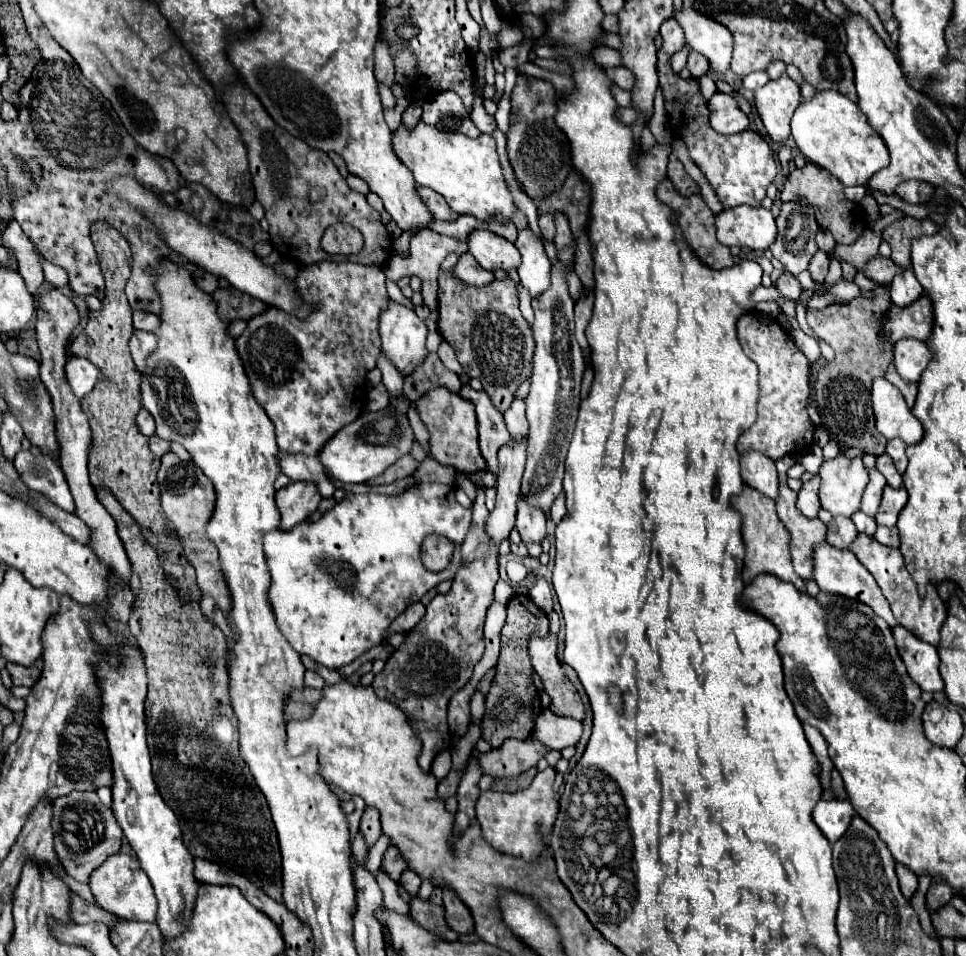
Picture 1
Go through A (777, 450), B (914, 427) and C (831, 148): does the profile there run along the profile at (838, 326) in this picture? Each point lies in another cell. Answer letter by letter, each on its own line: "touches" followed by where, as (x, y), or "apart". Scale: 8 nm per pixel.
A: touches (810, 391)
B: touches (873, 411)
C: apart

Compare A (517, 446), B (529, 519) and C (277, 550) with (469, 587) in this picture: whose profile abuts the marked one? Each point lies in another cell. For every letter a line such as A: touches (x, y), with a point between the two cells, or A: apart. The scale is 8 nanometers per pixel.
A: touches (486, 530)
B: apart
C: touches (461, 543)

